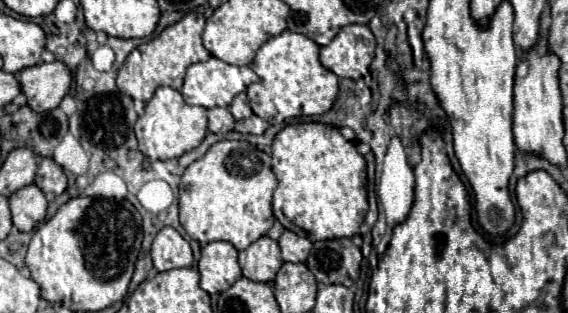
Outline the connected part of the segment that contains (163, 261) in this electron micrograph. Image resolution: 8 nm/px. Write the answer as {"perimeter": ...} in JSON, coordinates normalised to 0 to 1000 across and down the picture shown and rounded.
{"perimeter":[[[289,725],[275,751],[264,815],[268,815],[271,853],[278,866],[296,866],[296,859],[338,847],[335,776],[306,725]]]}

